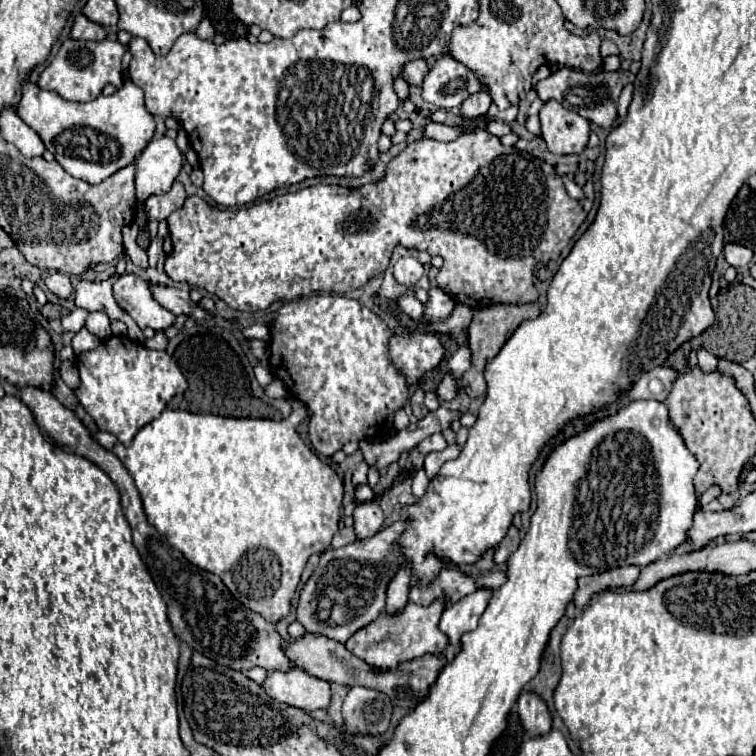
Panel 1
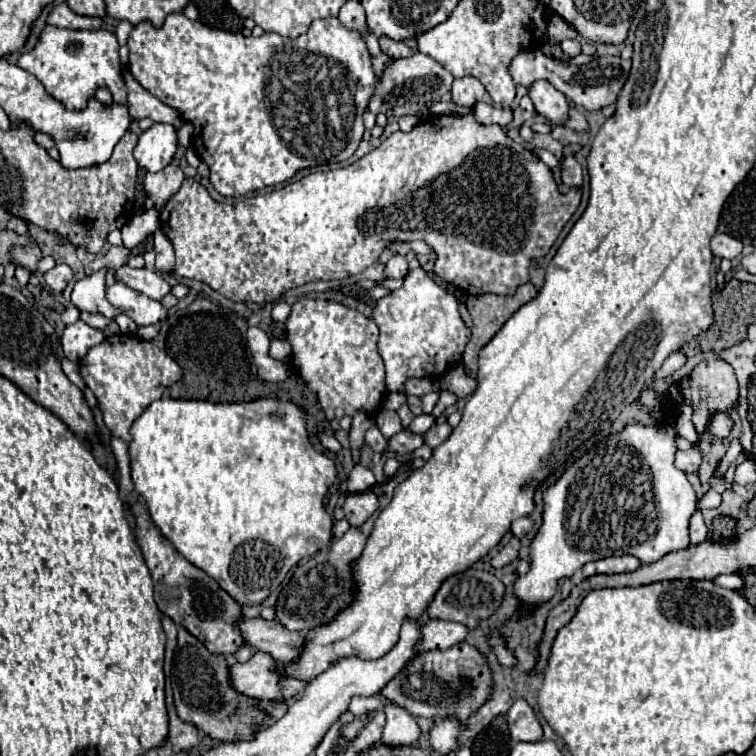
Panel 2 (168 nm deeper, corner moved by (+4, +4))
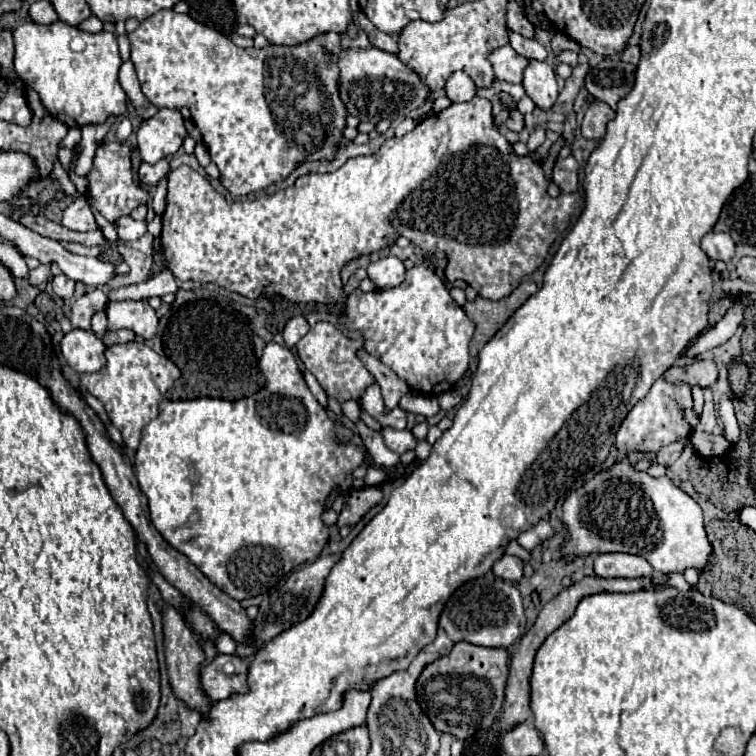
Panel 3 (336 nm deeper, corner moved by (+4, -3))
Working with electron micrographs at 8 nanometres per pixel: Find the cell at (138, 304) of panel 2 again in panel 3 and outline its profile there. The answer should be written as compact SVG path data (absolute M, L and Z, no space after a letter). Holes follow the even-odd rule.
M109 301L109 331L129 329L143 339L151 339L157 331L157 315L147 301Z

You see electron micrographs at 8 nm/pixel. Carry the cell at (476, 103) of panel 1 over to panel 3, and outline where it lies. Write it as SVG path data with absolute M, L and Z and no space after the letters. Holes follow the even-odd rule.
M457 71L457 73L449 75L449 81L445 83L445 91L453 103L465 103L465 101L471 101L475 97L477 87L473 85L473 81L467 73Z

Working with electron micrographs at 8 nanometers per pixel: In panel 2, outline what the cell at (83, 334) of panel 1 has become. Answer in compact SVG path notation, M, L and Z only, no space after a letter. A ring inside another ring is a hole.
M83 320L71 324L65 328L63 336L61 336L61 344L63 344L63 354L73 360L79 362L87 350L99 342L105 340L105 334L101 330L91 328L89 324L85 324Z

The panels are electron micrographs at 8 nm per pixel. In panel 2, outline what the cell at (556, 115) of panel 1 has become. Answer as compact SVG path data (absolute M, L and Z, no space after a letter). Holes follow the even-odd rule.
M537 80L529 90L529 98L533 100L537 114L541 114L555 126L565 126L569 118L567 98L559 90L555 90L547 80Z

